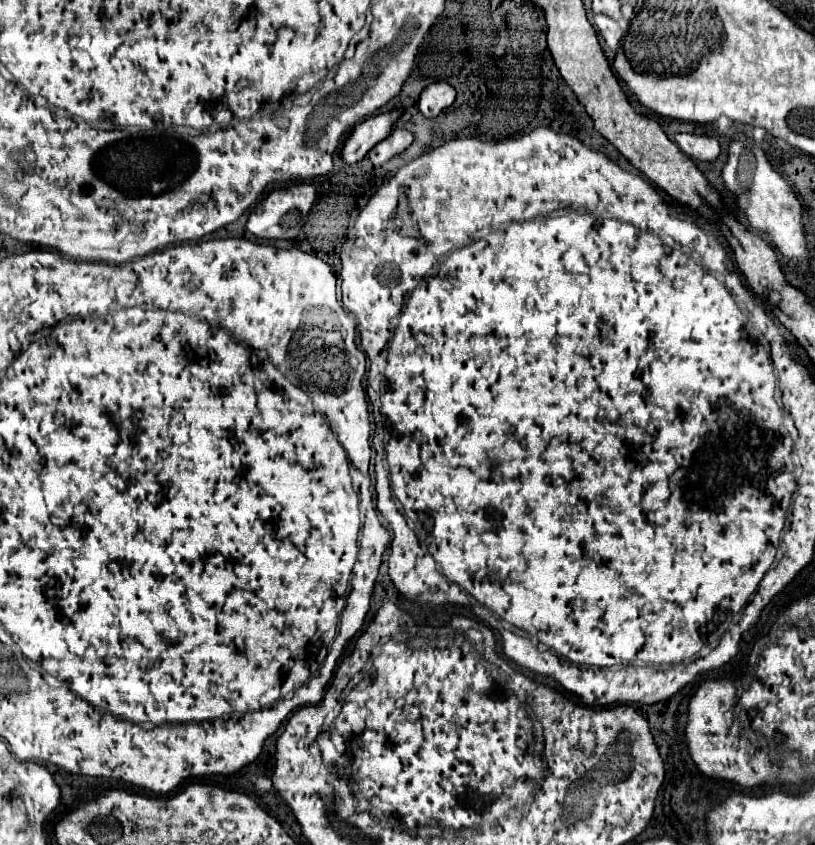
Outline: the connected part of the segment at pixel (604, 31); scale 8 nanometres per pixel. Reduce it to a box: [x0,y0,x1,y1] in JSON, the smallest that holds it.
[594,15,622,51]

